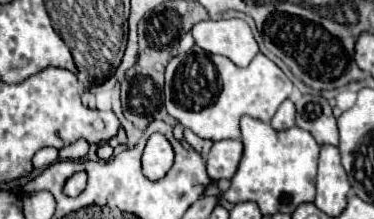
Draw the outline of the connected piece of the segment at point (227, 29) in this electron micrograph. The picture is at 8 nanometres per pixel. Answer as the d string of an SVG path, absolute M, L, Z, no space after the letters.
M205 20L191 28L195 44L205 52L227 56L237 66L247 66L259 52L253 32L245 20Z

